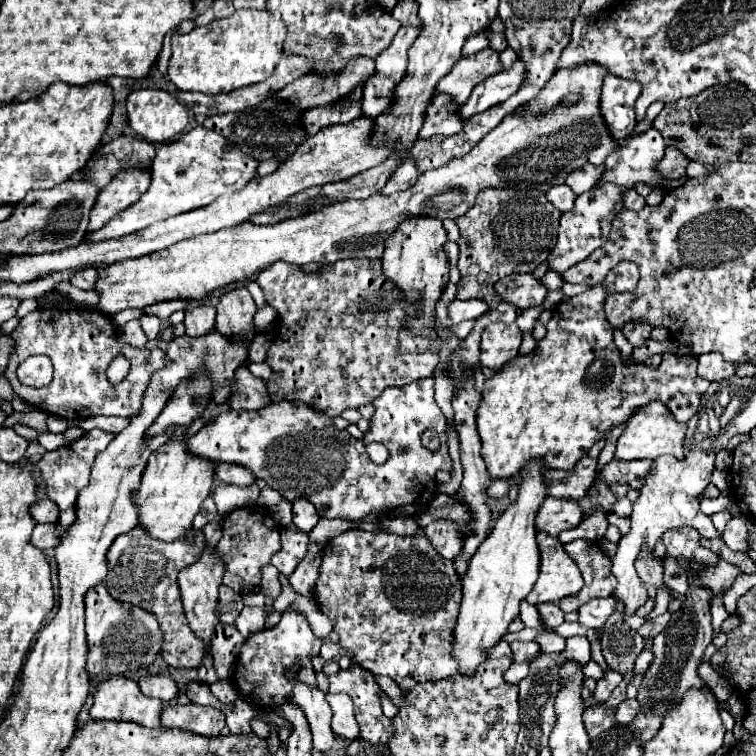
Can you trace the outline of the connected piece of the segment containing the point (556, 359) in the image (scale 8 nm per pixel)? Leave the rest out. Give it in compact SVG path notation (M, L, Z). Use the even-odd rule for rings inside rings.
M620 262L602 286L590 288L576 298L562 300L552 312L550 322L546 324L548 334L538 342L536 350L526 356L516 356L510 360L500 372L486 380L482 392L482 404L476 414L478 434L482 438L482 456L486 460L488 474L492 478L510 478L520 472L520 468L528 462L528 458L540 456L546 460L548 468L570 470L580 458L588 454L588 448L594 446L596 438L606 438L612 426L624 424L634 408L646 406L652 400L662 402L678 422L688 422L700 406L702 394L708 390L710 382L698 376L698 360L676 358L672 354L664 354L662 364L658 368L648 368L642 362L634 362L628 358L622 362L620 350L612 340L612 326L604 314L605 289L615 289L619 292L632 292L638 284L638 268L632 262Z

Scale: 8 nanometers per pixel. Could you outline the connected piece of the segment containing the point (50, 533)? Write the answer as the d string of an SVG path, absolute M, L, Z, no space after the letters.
M38 524L32 532L32 544L38 544L42 550L54 550L64 534L66 530L58 528L56 524Z

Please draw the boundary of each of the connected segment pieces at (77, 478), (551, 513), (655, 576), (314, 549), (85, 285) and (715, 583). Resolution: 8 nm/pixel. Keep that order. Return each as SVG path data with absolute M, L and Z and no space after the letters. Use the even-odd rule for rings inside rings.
M98 428L86 432L80 440L76 442L70 442L58 450L52 450L52 452L46 452L42 456L42 460L38 462L38 468L46 480L46 494L58 504L60 508L60 526L62 528L70 528L72 522L76 520L76 498L80 494L80 490L84 486L88 486L88 476L90 476L90 468L94 464L94 458L98 452L102 452L110 442L114 440L114 434L110 432L102 432Z
M548 496L536 516L536 530L558 536L562 530L576 528L584 518L584 508L578 500Z
M648 550L644 552L644 556L640 556L640 560L636 560L636 572L642 578L642 582L654 586L656 590L666 586L662 578L662 564Z
M310 542L306 558L296 566L296 570L290 576L290 586L294 588L294 592L312 596L312 588L318 576L318 566L320 566L320 546Z
M88 268L88 270L82 270L82 272L74 274L70 284L80 288L80 290L94 290L96 280L98 280L98 270L96 268Z
M720 560L714 568L706 568L698 574L698 578L694 580L692 574L688 574L690 584L698 584L698 586L708 586L714 590L714 594L728 590L730 584L734 582L734 578L740 574L740 568L728 564L726 560Z

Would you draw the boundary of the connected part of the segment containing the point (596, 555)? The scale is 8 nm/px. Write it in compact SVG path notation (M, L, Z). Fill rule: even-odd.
M574 540L566 546L566 552L578 564L582 578L584 578L584 586L576 596L568 596L558 602L558 606L564 612L576 612L582 604L590 602L592 598L610 596L614 592L616 578L610 572L612 560L600 550L596 542Z

